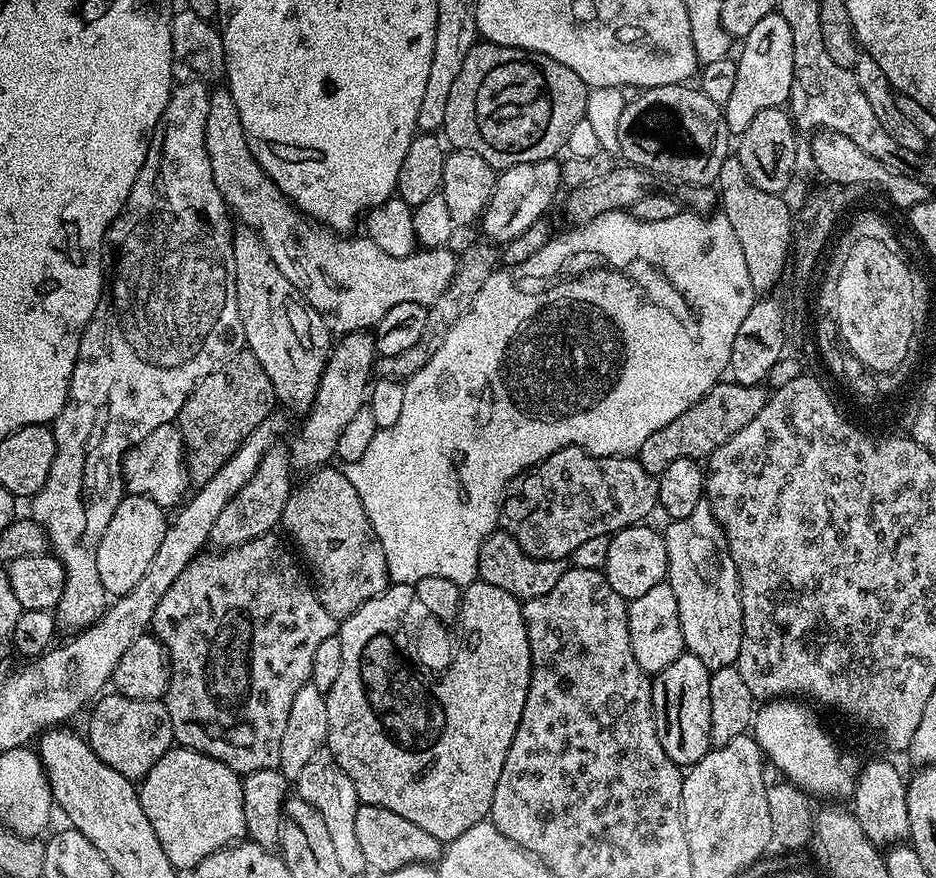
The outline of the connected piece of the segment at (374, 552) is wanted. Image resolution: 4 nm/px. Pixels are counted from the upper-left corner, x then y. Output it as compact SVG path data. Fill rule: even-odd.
M332 467L315 469L305 484L297 483L291 489L282 528L292 535L291 543L298 552L300 547L299 555L308 559L316 596L326 606L326 614L339 622L354 614L367 600L383 594L390 587L390 581L386 554L367 512L360 505L358 490L354 490L347 471L340 469L339 472Z

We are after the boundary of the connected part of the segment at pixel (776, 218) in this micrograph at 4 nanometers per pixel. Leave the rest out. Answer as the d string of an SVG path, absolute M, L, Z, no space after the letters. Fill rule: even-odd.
M735 154L729 156L729 160L721 162L720 173L716 176L718 204L719 207L724 207L721 208L722 214L730 222L734 238L738 238L738 246L742 246L746 270L750 270L752 289L757 294L768 294L783 276L785 279L786 269L790 264L790 253L794 248L792 212L783 200L783 195L754 186L754 182L748 179L740 157Z

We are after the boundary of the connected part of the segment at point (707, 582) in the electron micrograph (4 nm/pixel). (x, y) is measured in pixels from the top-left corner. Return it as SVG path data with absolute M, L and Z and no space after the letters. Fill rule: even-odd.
M701 502L692 513L686 518L681 520L673 520L667 525L668 529L663 529L662 535L666 546L666 554L668 555L668 573L666 582L674 590L674 598L678 598L678 614L680 615L680 621L682 622L682 634L684 635L685 649L691 655L698 657L709 670L715 670L718 668L730 668L733 667L738 658L738 650L742 650L742 634L744 633L744 623L742 622L742 606L740 605L740 579L738 578L738 570L734 566L734 558L730 554L728 549L728 539L726 534L722 530L722 526L714 518L714 514L710 510L710 506L707 502Z

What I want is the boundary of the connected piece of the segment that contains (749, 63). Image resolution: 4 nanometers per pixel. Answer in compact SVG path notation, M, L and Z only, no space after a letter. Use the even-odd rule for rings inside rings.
M775 10L755 23L748 36L743 37L740 56L735 57L737 77L734 90L728 101L722 105L722 124L733 134L739 134L754 122L762 110L779 108L789 103L794 78L794 41L790 25Z

